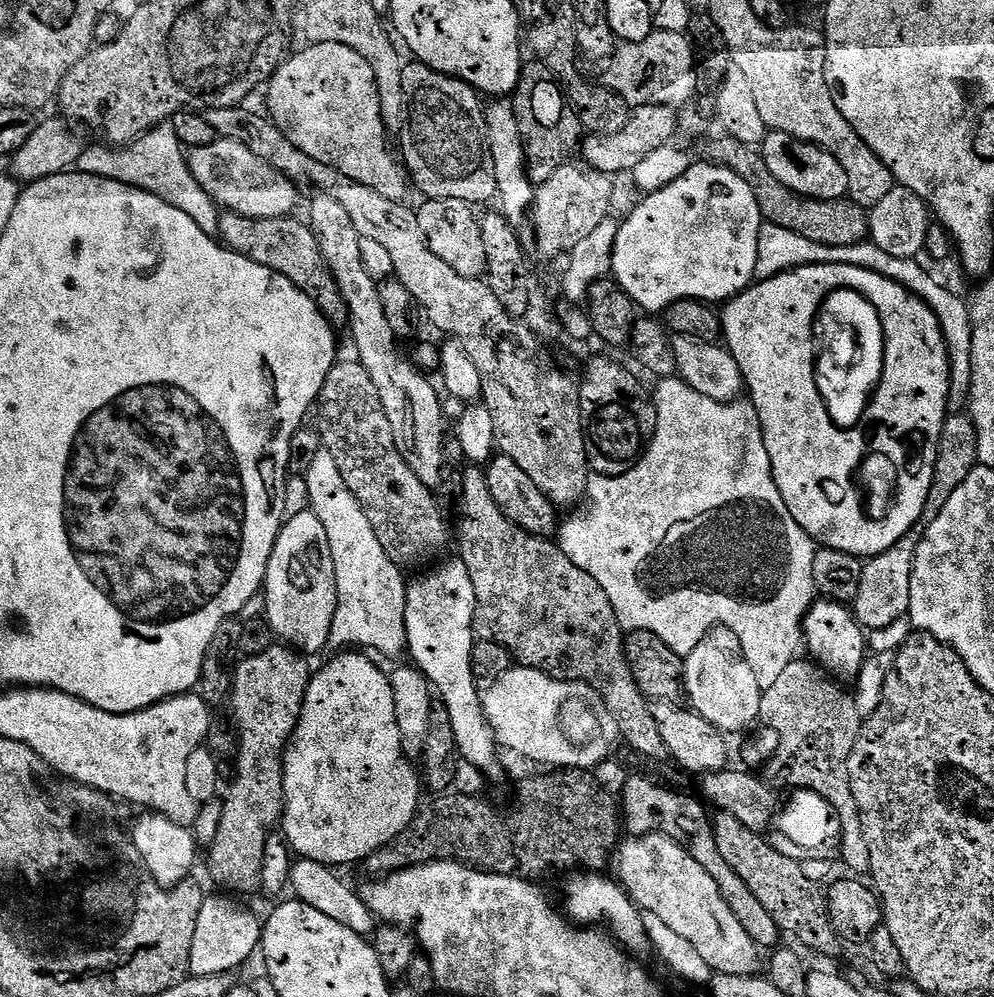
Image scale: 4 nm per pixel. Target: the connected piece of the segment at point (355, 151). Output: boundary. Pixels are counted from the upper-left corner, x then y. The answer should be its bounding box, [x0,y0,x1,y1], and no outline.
[266,42,410,201]

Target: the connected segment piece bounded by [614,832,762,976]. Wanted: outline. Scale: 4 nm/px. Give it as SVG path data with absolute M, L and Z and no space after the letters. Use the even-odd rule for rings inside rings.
M662 832L648 836L633 835L625 839L614 853L615 875L637 908L654 914L675 930L706 958L717 973L725 976L746 976L750 968L740 960L740 952L761 955L762 949L743 929L743 924L724 901L717 882L679 842ZM620 875L620 876L619 876Z

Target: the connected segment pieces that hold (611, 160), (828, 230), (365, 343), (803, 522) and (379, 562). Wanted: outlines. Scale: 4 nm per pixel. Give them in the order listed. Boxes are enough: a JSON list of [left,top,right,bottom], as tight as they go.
[[583,104,677,178],[707,135,868,246],[310,194,444,489],[722,264,950,558],[302,447,408,656]]

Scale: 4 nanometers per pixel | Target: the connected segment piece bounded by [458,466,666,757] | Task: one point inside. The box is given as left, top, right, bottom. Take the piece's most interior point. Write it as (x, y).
(550, 614)

